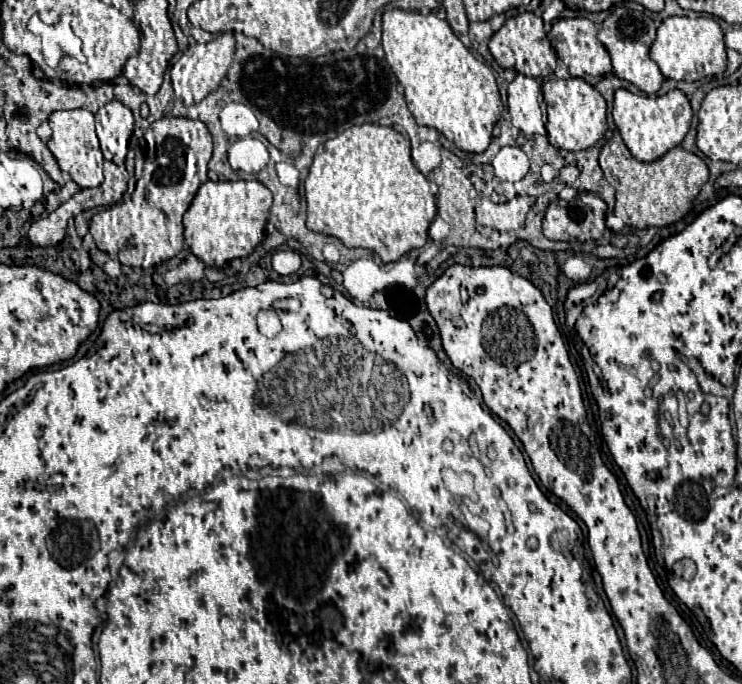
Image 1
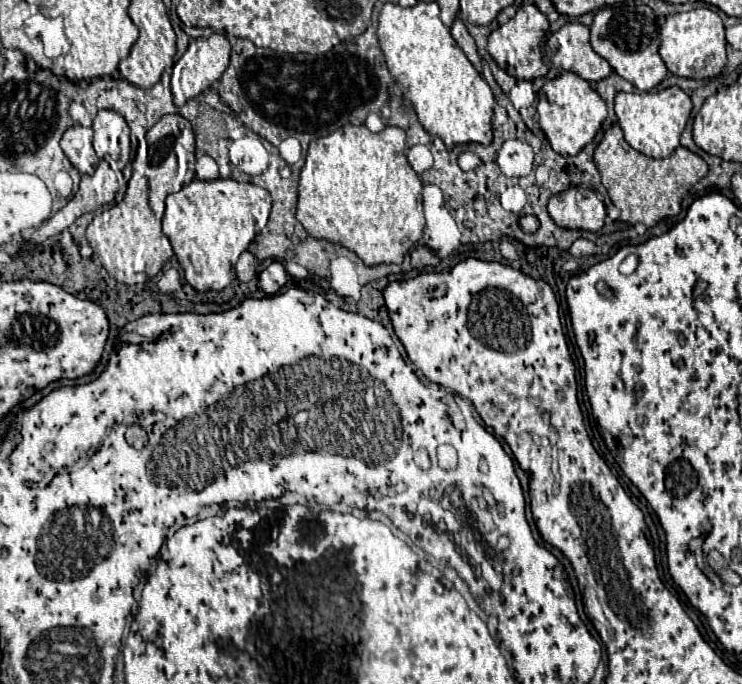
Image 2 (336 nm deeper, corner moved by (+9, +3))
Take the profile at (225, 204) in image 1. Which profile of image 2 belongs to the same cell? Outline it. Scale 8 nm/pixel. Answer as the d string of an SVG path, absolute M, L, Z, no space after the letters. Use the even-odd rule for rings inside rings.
M192 179L178 193L166 197L162 233L168 237L186 281L196 291L222 291L234 281L234 265L252 243L258 223L266 225L270 216L270 193L254 183L234 179L200 181Z

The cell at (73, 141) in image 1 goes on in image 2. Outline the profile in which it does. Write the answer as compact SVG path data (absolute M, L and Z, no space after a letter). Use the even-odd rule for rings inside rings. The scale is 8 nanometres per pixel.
M72 125L62 141L60 141L62 151L70 159L70 163L82 173L82 175L92 175L98 165L98 157L92 147L92 129L82 127L82 125Z

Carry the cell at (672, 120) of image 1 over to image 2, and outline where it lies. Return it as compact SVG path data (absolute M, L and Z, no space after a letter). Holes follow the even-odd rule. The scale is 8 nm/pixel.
M668 87L662 91L642 91L642 93L618 93L616 95L616 117L624 131L624 139L640 153L662 159L670 157L680 145L680 135L688 123L692 101L680 87Z

